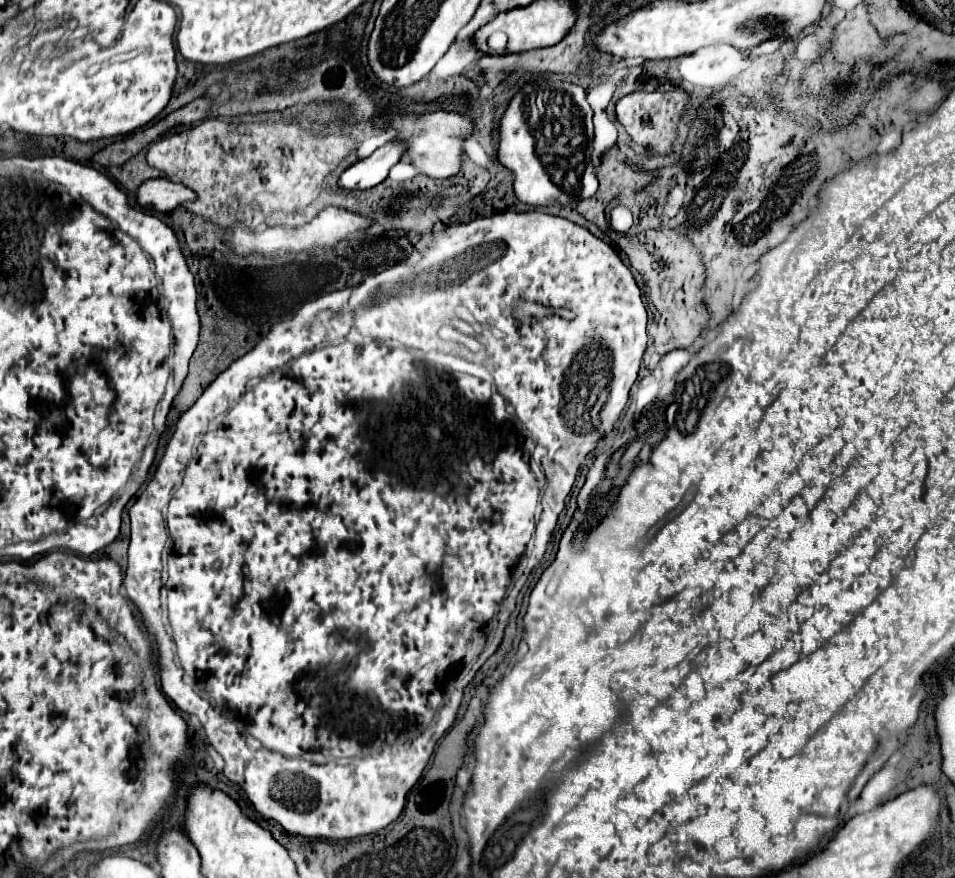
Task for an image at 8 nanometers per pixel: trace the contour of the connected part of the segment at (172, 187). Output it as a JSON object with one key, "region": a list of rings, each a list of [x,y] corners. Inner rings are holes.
{"region":[[[165,177],[147,179],[137,189],[137,203],[141,207],[153,207],[157,211],[173,211],[185,201],[193,201],[195,193],[183,185]]]}

